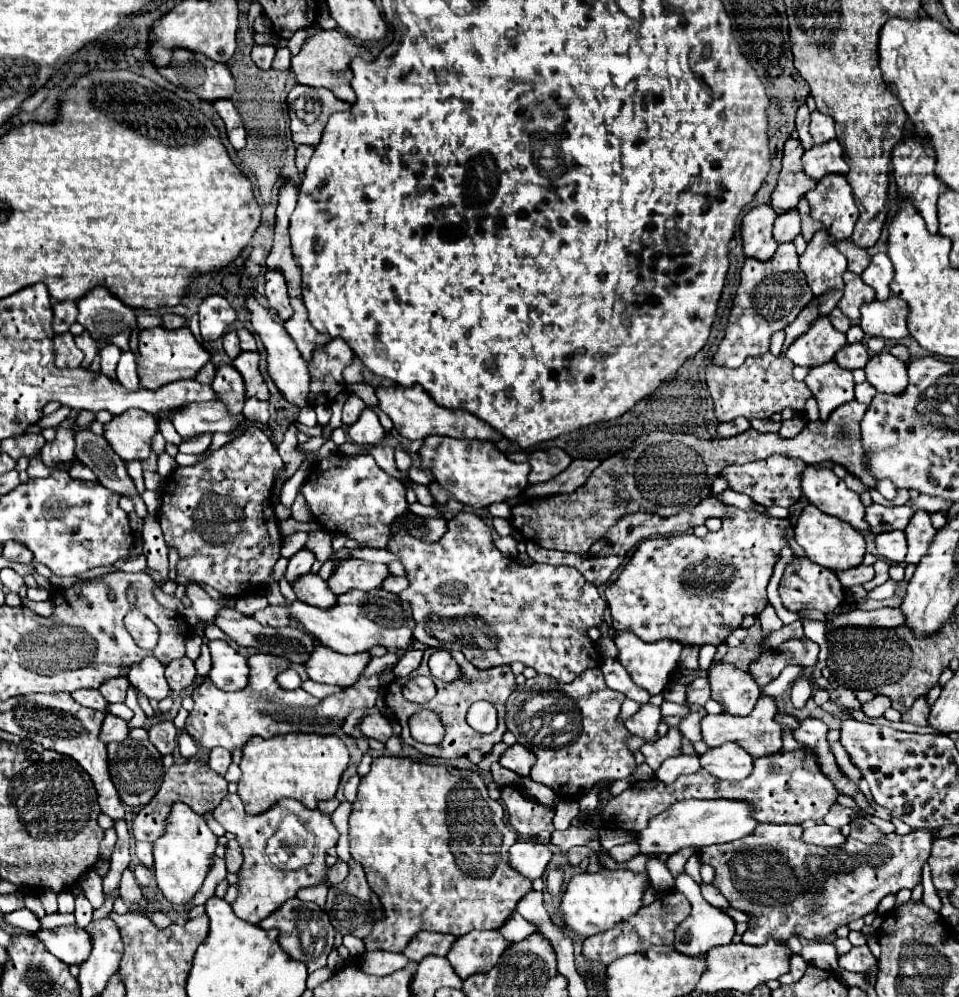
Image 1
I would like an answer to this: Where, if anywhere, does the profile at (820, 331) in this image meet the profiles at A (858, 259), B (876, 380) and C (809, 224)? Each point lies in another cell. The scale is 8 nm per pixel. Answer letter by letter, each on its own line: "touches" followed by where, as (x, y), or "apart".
A: apart
B: apart
C: apart

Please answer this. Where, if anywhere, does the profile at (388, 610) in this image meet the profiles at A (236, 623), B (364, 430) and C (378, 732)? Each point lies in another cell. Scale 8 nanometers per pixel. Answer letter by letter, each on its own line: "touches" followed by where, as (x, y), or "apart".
A: touches (307, 633)
B: apart
C: apart

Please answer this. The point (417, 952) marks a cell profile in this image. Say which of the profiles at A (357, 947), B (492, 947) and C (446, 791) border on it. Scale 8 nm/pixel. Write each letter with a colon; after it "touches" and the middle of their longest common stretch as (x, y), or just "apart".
A: apart
B: touches (450, 947)
C: touches (431, 931)

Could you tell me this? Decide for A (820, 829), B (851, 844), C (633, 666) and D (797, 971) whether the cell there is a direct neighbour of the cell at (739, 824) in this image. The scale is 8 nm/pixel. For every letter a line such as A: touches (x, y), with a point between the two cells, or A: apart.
A: apart
B: touches (730, 841)
C: apart
D: apart

